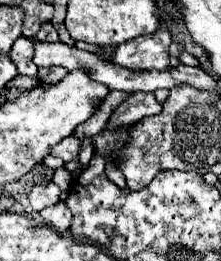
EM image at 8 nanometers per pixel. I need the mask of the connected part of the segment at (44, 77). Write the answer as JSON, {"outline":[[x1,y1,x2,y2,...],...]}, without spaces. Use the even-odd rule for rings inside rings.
{"outline":[[39,67,37,71,37,79,41,85,49,85,49,83,59,83,69,71,63,67]]}

